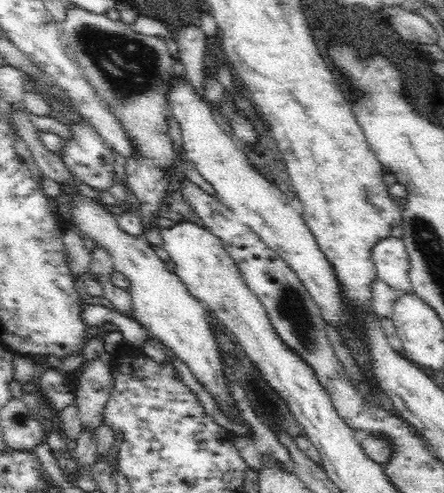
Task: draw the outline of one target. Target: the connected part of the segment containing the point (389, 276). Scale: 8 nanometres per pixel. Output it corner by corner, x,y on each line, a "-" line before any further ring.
394,235
379,238
370,252
379,279
399,292
413,293
407,281
406,244
400,238

